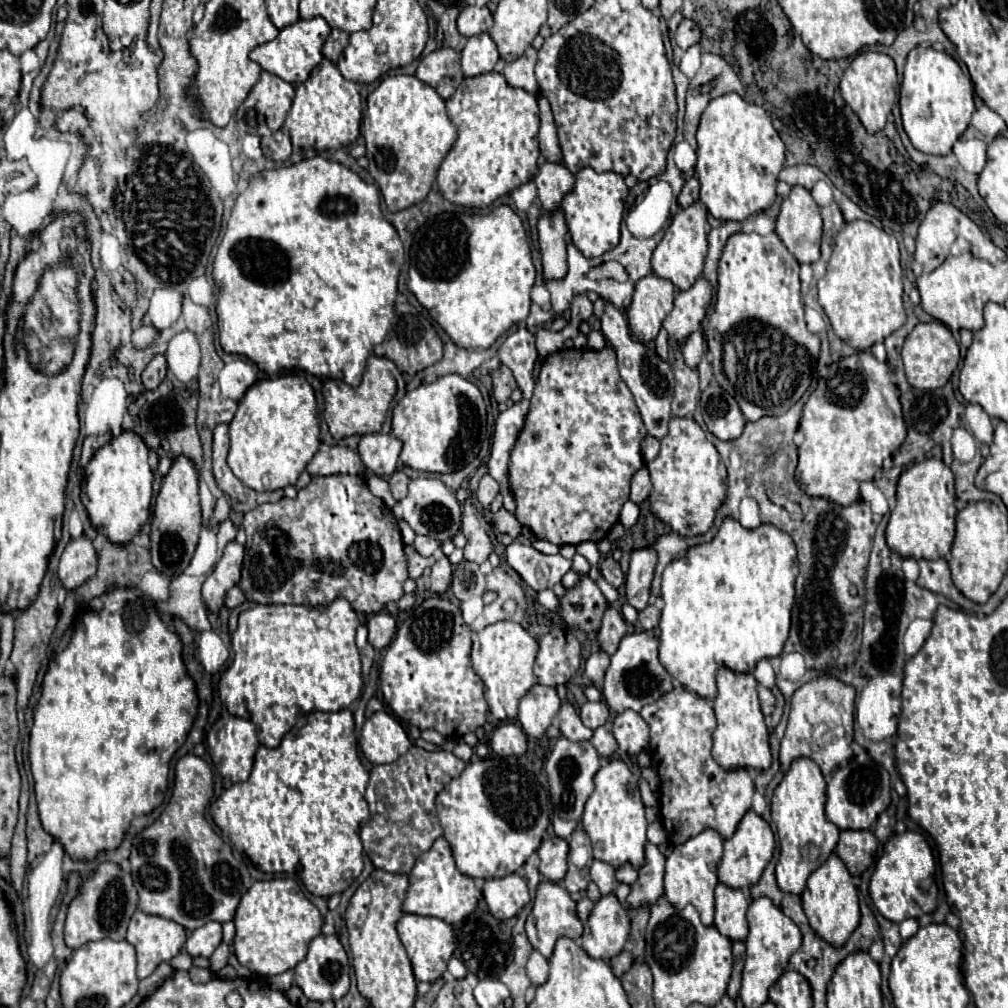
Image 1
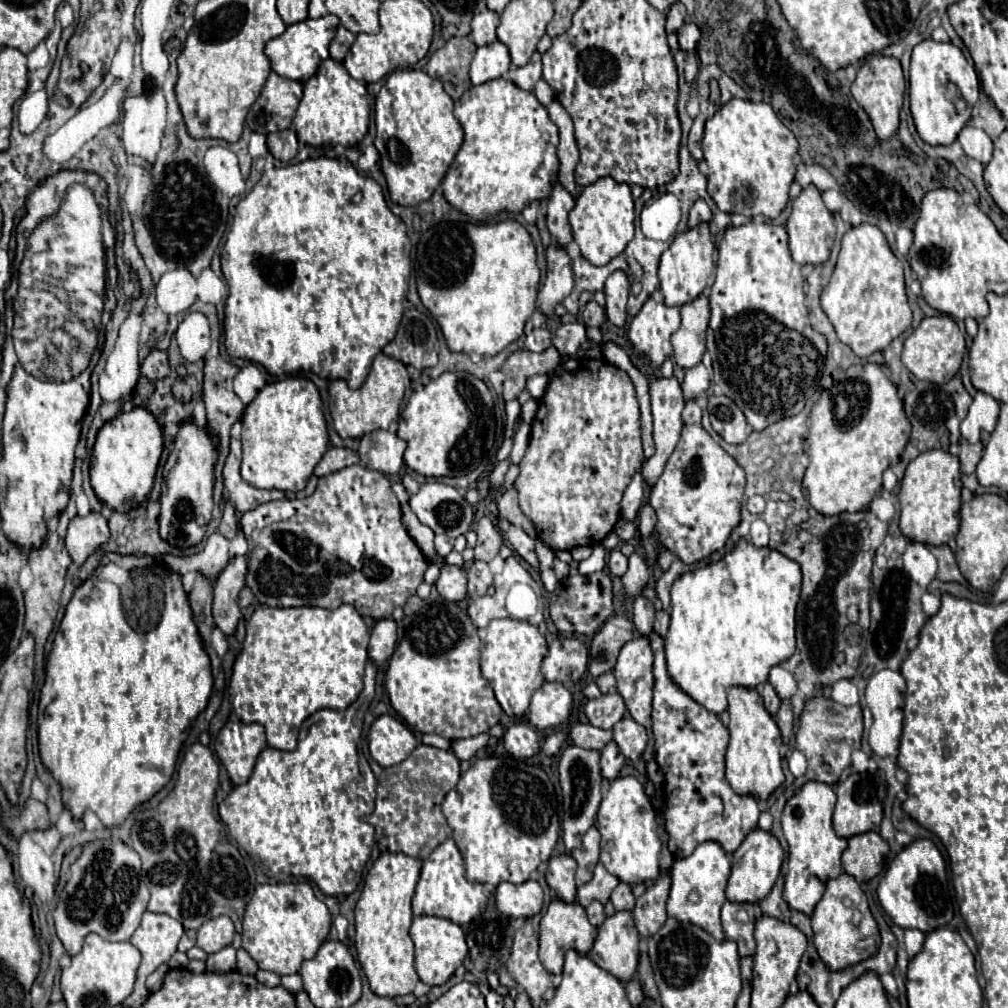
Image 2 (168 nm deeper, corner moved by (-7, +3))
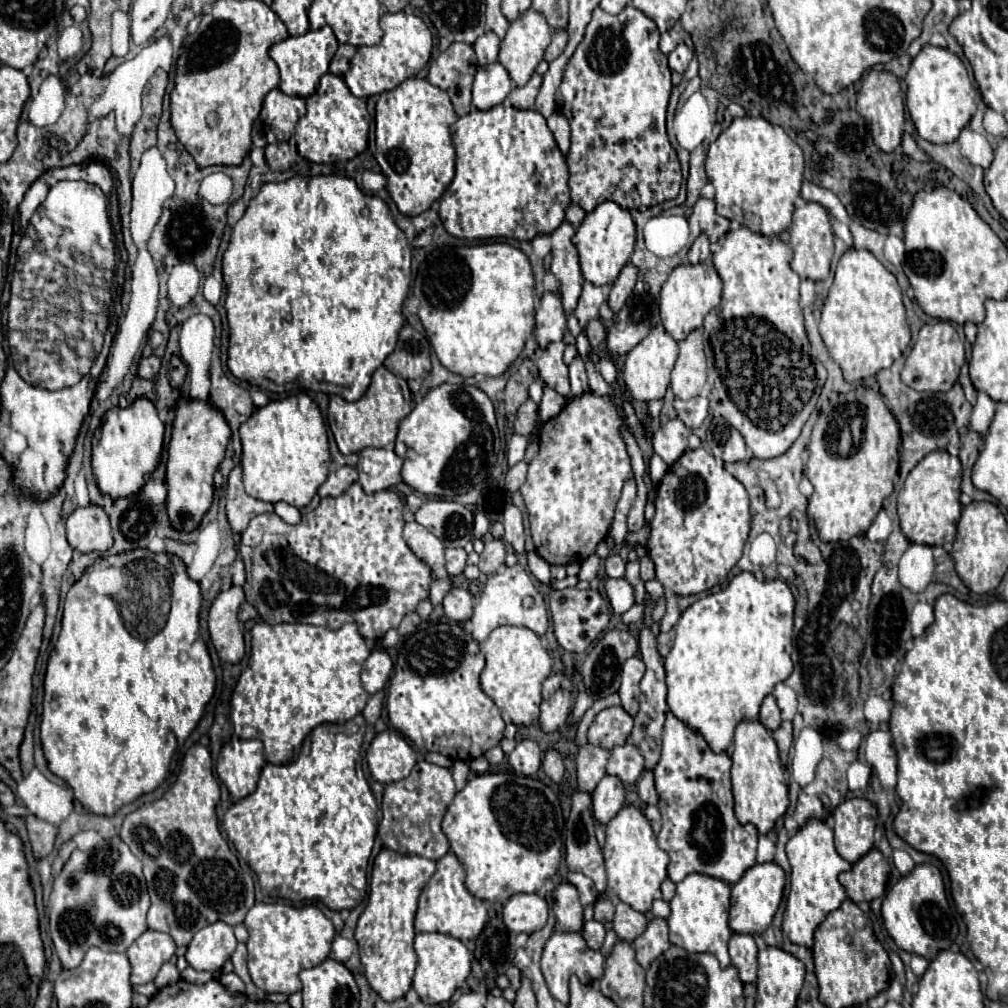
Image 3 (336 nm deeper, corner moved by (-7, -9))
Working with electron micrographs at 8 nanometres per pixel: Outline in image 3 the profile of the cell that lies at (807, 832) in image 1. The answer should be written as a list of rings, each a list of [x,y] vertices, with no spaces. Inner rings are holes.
[[[811,819],[803,829],[799,829],[787,843],[787,857],[791,863],[790,891],[787,909],[783,917],[783,933],[795,945],[813,947],[813,933],[825,921],[825,917],[839,909],[839,905],[847,899],[845,889],[837,881],[841,871],[849,871],[851,863],[847,863],[833,845],[833,831],[827,823]]]

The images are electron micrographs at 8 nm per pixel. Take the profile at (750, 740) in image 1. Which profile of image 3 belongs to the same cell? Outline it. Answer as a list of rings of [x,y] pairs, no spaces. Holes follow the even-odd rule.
[[[741,721],[735,729],[733,741],[733,795],[735,795],[735,815],[741,825],[755,825],[759,835],[767,835],[777,819],[781,819],[789,807],[789,795],[785,785],[783,767],[779,761],[777,743],[771,733],[759,721]]]

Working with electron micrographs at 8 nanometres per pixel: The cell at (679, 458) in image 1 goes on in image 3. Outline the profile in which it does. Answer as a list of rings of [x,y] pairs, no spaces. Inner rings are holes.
[[[699,447],[685,451],[657,485],[657,513],[651,521],[647,553],[655,563],[655,579],[675,595],[697,595],[721,585],[743,555],[751,531],[745,487],[725,471],[723,463]]]

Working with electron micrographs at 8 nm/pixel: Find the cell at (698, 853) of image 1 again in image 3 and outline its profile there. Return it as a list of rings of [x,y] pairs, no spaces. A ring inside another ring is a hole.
[[[687,875],[681,883],[677,883],[677,893],[671,899],[671,915],[669,923],[669,939],[673,945],[689,951],[689,953],[713,953],[721,967],[729,967],[727,943],[733,935],[727,925],[729,917],[729,885],[725,881],[707,877],[707,875]]]

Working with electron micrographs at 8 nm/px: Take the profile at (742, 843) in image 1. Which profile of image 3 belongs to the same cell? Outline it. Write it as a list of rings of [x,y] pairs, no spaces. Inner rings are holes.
[[[763,863],[763,865],[753,865],[751,869],[745,871],[739,883],[731,887],[731,911],[729,911],[729,927],[733,933],[745,933],[745,935],[757,935],[763,933],[781,905],[783,899],[783,889],[785,889],[785,873],[777,863]]]

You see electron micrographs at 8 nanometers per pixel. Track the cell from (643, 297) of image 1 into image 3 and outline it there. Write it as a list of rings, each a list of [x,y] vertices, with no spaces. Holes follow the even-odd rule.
[[[655,325],[653,331],[637,347],[633,347],[633,351],[625,359],[623,381],[631,399],[645,403],[663,399],[671,381],[671,371],[675,361],[677,361],[677,341],[671,335],[665,335],[665,329],[661,325]]]

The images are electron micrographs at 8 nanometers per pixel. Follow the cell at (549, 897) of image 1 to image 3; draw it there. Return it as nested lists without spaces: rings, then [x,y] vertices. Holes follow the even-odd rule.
[[[555,931],[551,935],[551,939],[545,945],[543,957],[541,957],[541,971],[545,975],[547,987],[551,991],[551,995],[561,1001],[563,1005],[569,1003],[569,977],[577,975],[581,979],[583,985],[593,983],[597,979],[601,979],[605,969],[605,957],[599,951],[593,951],[587,947],[585,939],[581,933],[565,933],[565,931]]]

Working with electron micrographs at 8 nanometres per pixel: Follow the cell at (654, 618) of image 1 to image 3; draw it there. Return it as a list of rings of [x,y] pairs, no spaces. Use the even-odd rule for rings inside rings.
[[[659,633],[659,637],[657,637],[659,655],[667,657],[667,653],[671,651],[671,647],[673,647],[673,633]]]

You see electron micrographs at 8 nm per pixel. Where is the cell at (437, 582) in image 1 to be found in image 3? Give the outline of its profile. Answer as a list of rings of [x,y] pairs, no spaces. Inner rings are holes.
[[[453,587],[443,599],[443,609],[449,621],[455,621],[455,623],[467,621],[473,615],[473,597],[467,589]]]

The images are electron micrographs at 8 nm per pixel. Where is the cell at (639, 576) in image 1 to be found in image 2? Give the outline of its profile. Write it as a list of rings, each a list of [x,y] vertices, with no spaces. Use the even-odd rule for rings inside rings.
[[[639,593],[635,597],[635,605],[633,605],[633,623],[639,629],[639,633],[645,637],[649,635],[649,631],[653,631],[653,615],[655,615],[655,609],[653,609],[651,599],[647,599],[643,593]]]

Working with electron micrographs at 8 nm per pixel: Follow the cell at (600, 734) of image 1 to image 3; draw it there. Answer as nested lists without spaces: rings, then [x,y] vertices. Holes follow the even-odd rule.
[[[605,775],[597,789],[593,791],[593,817],[601,823],[607,825],[625,805],[625,789],[623,783],[617,777]]]

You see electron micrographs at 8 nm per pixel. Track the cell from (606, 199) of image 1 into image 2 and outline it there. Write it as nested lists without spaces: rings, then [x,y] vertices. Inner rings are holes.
[[[601,177],[595,183],[587,185],[569,213],[569,223],[573,227],[573,239],[581,247],[581,255],[593,265],[605,265],[613,257],[621,255],[627,243],[633,239],[635,231],[635,209],[631,187],[627,183],[619,183],[613,177]]]

